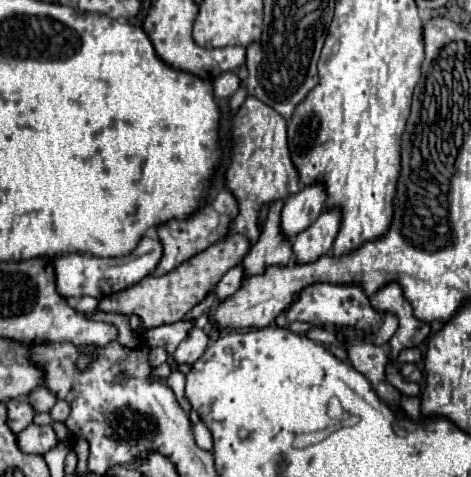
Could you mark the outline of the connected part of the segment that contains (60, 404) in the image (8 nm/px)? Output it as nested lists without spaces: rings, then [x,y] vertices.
[[[57,400],[57,404],[49,410],[49,416],[53,418],[53,422],[65,422],[67,416],[69,416],[69,404],[63,402],[63,400]]]

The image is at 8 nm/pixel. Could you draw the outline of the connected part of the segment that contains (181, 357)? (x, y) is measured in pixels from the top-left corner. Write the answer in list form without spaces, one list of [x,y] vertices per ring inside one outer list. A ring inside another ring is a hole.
[[[193,326],[189,330],[187,338],[179,344],[179,348],[173,354],[173,358],[177,360],[177,364],[193,364],[193,362],[197,362],[203,356],[207,346],[209,346],[209,338],[207,338],[205,330]]]

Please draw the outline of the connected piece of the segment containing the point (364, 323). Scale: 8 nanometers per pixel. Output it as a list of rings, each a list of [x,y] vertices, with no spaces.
[[[313,284],[301,292],[301,298],[291,306],[287,312],[291,322],[307,322],[321,328],[335,328],[335,326],[349,326],[361,328],[365,332],[377,332],[383,324],[383,316],[371,308],[369,298],[359,286],[333,286],[333,284]]]

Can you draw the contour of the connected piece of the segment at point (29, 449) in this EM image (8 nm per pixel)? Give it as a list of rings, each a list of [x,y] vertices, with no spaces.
[[[29,424],[25,430],[17,434],[17,446],[25,454],[47,454],[57,444],[57,436],[53,432],[53,426],[37,426]]]

